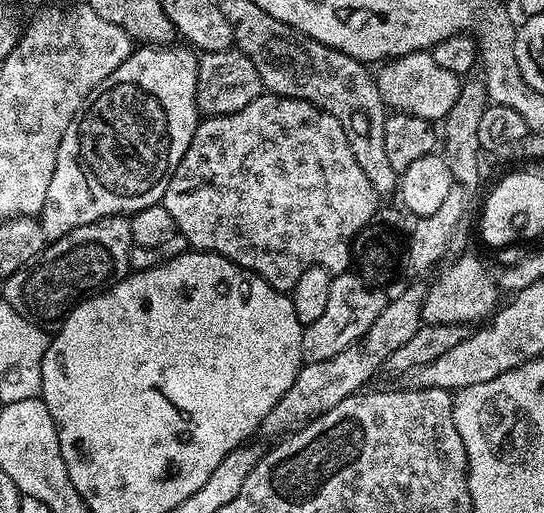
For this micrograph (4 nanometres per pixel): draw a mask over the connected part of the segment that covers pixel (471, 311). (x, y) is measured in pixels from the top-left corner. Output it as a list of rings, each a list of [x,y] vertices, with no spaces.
[[[461,257],[453,261],[433,282],[428,282],[421,320],[427,325],[464,325],[481,323],[498,308],[499,290],[496,280],[481,266],[477,257]]]

